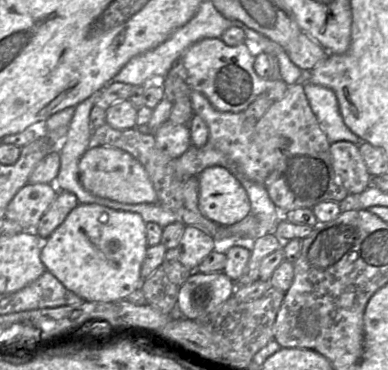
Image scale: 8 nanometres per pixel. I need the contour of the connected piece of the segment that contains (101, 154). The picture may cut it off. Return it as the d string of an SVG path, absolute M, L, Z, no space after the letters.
M90 146L79 161L79 180L92 195L125 204L158 203L150 177L143 165L116 147Z

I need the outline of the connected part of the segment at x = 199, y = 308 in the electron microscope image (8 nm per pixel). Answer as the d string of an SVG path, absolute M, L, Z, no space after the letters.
M193 271L179 287L178 313L188 319L201 318L228 300L236 289L236 283L225 273Z

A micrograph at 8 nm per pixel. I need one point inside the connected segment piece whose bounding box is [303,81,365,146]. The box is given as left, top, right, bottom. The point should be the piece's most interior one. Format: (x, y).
(323, 101)

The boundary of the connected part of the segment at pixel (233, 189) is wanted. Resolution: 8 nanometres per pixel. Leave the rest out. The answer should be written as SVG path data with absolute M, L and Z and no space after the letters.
M222 166L208 167L199 175L199 208L204 216L221 226L238 223L251 212L246 190Z

